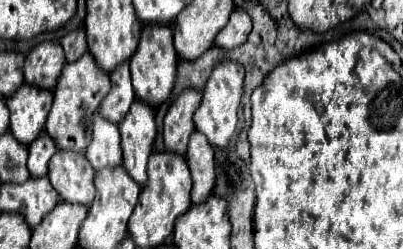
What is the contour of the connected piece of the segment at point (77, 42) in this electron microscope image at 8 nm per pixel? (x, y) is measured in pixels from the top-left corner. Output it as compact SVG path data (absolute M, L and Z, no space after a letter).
M82 27L66 33L62 39L60 39L62 47L64 47L64 55L66 55L66 61L72 63L76 61L78 57L82 57L82 53L86 51L86 33Z

